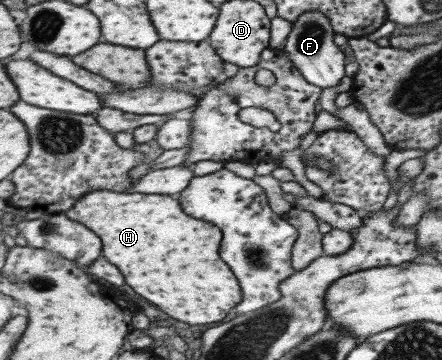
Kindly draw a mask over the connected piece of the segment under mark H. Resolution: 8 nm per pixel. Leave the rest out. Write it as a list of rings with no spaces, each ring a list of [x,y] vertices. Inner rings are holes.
[[[98,190],[86,194],[77,201],[67,212],[72,220],[85,224],[95,230],[105,244],[105,258],[119,266],[121,272],[127,276],[127,284],[157,304],[163,312],[177,320],[185,320],[187,324],[213,324],[221,322],[229,316],[229,312],[243,300],[243,292],[239,286],[237,276],[231,268],[221,260],[219,250],[223,242],[223,232],[219,226],[211,222],[203,222],[191,218],[183,212],[177,200],[164,194],[122,193],[119,191]]]

